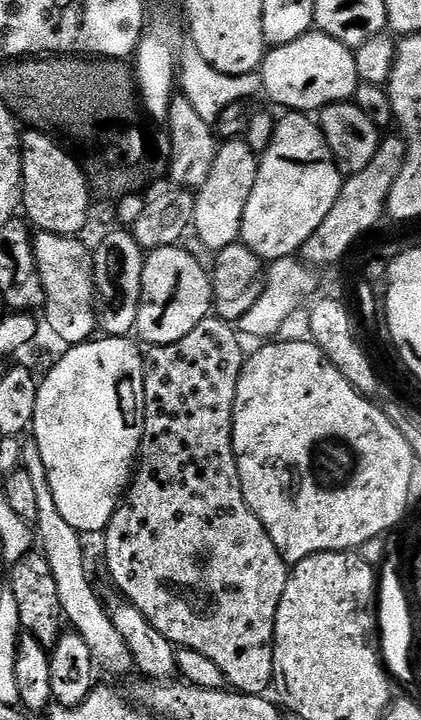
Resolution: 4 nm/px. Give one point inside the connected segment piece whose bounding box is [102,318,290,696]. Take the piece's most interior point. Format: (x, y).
(184, 547)

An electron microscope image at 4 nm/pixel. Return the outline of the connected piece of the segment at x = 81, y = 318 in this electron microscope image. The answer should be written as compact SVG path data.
M37 231L32 245L38 262L38 274L44 287L43 315L55 333L70 345L83 344L98 332L98 297L94 278L93 249L75 236Z

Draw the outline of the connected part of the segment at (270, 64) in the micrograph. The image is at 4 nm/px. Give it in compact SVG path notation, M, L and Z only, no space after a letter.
M319 30L307 32L289 44L269 47L258 69L264 83L263 95L296 114L316 114L327 104L351 101L361 84L355 58L353 49Z

